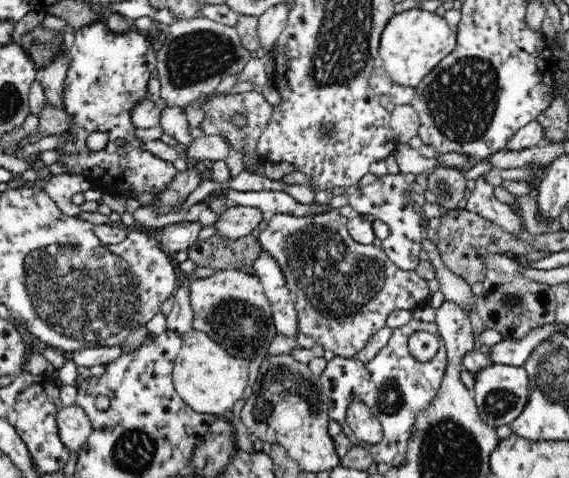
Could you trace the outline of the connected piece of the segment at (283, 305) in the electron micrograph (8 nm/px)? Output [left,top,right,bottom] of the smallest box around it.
[253,250,297,336]

